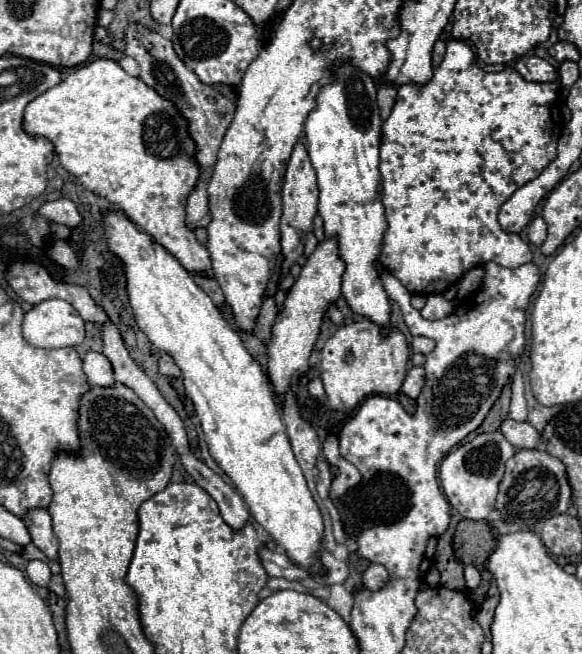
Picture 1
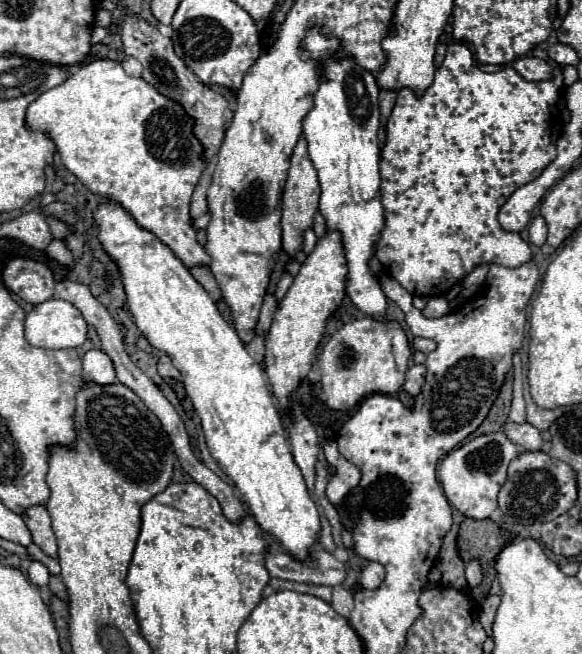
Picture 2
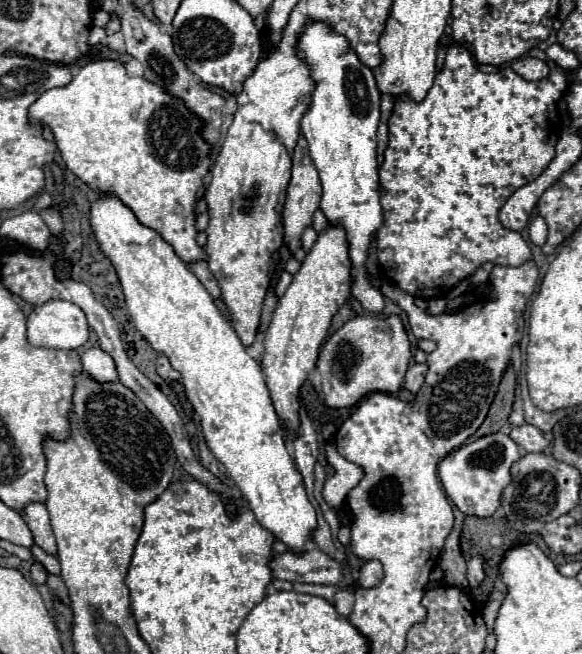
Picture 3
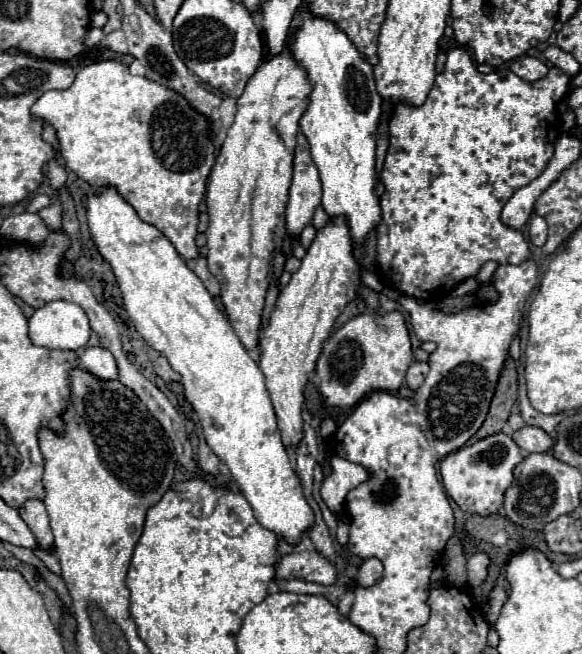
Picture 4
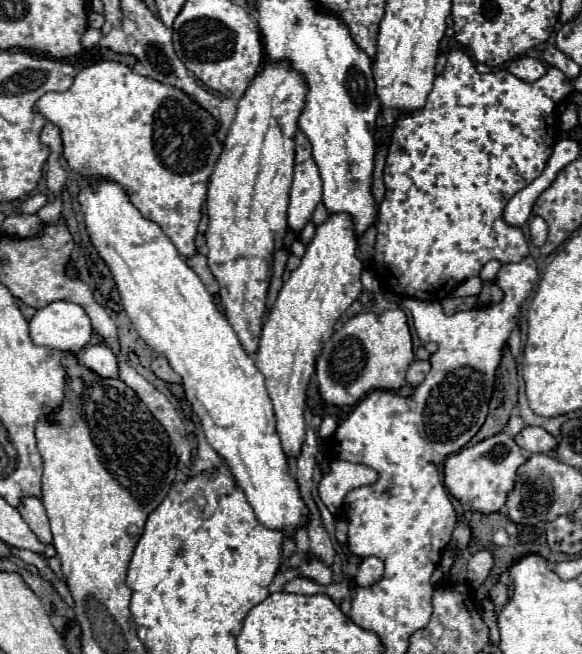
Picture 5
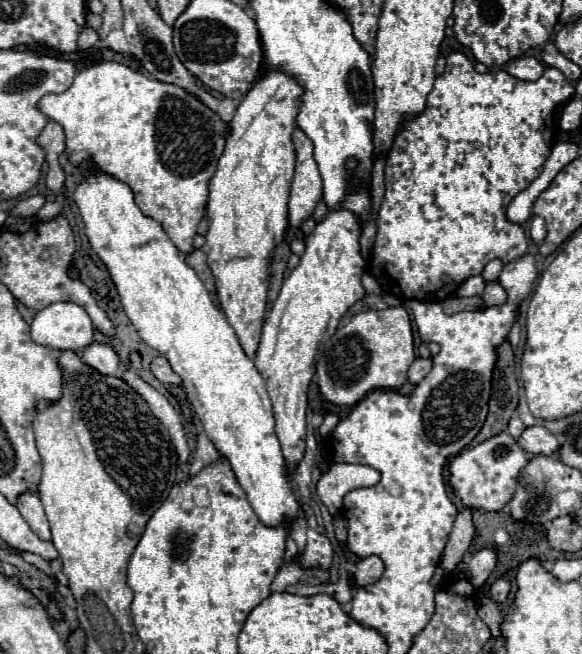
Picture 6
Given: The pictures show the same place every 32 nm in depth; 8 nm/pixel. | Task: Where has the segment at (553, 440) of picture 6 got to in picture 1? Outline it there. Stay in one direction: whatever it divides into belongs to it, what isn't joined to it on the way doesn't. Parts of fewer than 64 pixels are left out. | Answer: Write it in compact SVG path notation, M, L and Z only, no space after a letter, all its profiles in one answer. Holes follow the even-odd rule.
M504 420L502 426L500 426L502 434L506 436L506 440L510 444L514 444L516 448L528 448L528 450L534 450L538 448L540 444L540 434L538 430L528 424L528 422L514 422L514 420Z

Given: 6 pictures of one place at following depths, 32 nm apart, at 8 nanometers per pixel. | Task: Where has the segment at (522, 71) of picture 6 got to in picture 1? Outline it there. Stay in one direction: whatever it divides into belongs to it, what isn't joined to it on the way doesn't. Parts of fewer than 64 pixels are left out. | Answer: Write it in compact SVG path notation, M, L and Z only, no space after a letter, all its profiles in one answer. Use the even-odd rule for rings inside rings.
M522 56L514 68L522 74L524 80L530 80L530 82L552 82L556 80L556 70L542 58L538 56Z

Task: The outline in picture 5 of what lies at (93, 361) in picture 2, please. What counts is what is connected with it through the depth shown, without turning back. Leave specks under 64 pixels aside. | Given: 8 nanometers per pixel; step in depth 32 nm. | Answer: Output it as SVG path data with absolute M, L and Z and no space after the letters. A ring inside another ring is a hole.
M90 344L80 352L80 362L100 376L118 378L118 358L106 344Z

